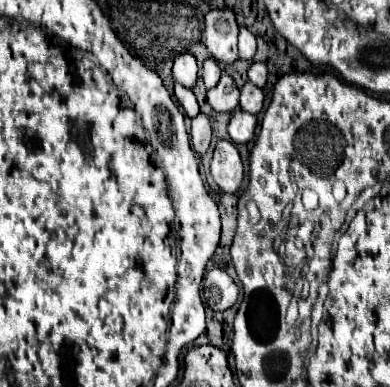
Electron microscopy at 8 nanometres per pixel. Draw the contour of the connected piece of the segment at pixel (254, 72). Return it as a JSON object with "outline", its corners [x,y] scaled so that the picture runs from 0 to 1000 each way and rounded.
{"outline":[[[646,163],[636,173],[636,209],[646,209],[656,225],[677,225],[677,214],[682,214],[682,168],[677,163]]]}

